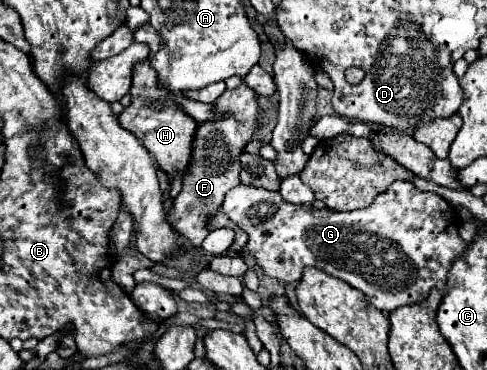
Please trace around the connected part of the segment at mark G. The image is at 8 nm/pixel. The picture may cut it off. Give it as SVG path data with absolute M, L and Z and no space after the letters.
M409 181L393 183L389 191L379 195L371 207L349 213L337 213L327 207L313 209L311 205L293 205L279 193L239 185L225 195L221 211L249 235L249 243L245 245L247 253L255 259L265 275L283 283L297 283L303 269L311 265L363 291L369 301L385 313L425 301L429 291L435 287L447 291L447 275L451 265L467 249L467 243L459 235L459 219L449 201L437 193L421 191Z

